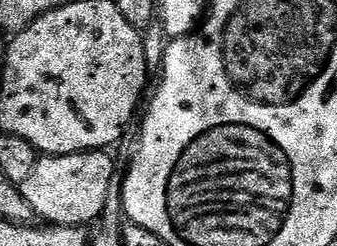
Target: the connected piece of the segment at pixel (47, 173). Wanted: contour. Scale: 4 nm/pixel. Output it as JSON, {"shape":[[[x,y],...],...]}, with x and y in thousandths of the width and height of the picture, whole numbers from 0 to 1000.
{"shape":[[[255,614],[246,622],[199,622],[172,638],[142,630],[113,634],[104,663],[104,695],[80,711],[80,728],[59,740],[62,789],[101,870],[125,886],[125,902],[151,915],[226,915],[261,919],[261,898],[285,902],[315,862],[323,829],[323,793],[338,780],[335,752],[335,654],[326,626],[312,614]]]}

